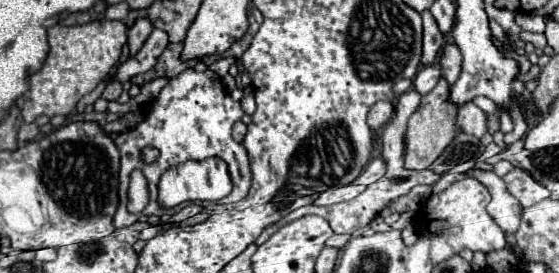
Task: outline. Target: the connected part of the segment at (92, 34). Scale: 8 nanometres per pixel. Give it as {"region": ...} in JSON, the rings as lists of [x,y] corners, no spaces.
{"region":[[[91,21],[87,25],[53,25],[47,29],[49,55],[43,67],[29,77],[29,95],[23,103],[23,121],[31,123],[39,115],[67,115],[77,101],[91,93],[119,63],[127,45],[127,25],[123,21]]]}

